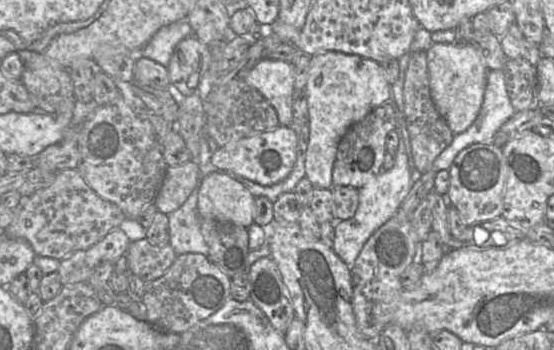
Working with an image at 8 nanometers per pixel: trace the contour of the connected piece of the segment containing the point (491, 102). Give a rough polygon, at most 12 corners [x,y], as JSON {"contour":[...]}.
{"contour":[[503,70],[487,73],[483,103],[466,131],[435,159],[431,170],[449,170],[473,144],[493,144],[515,114]]}

